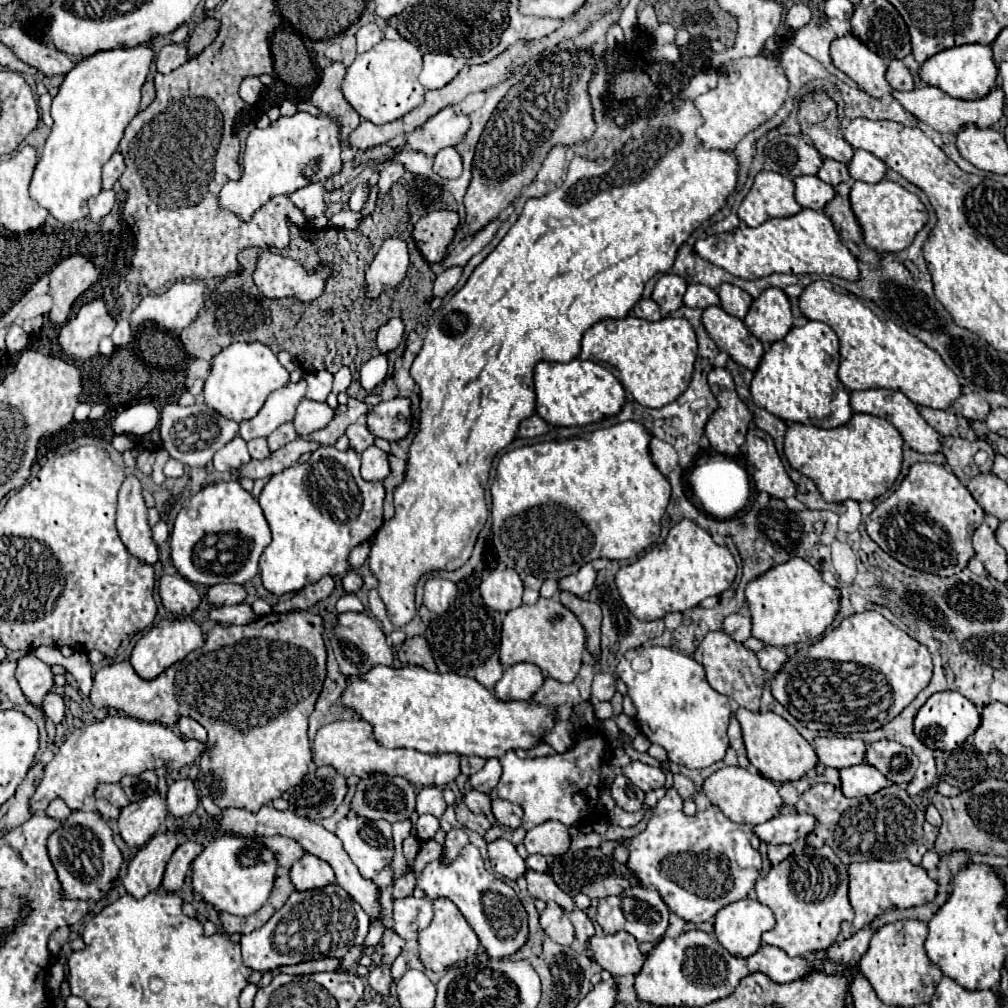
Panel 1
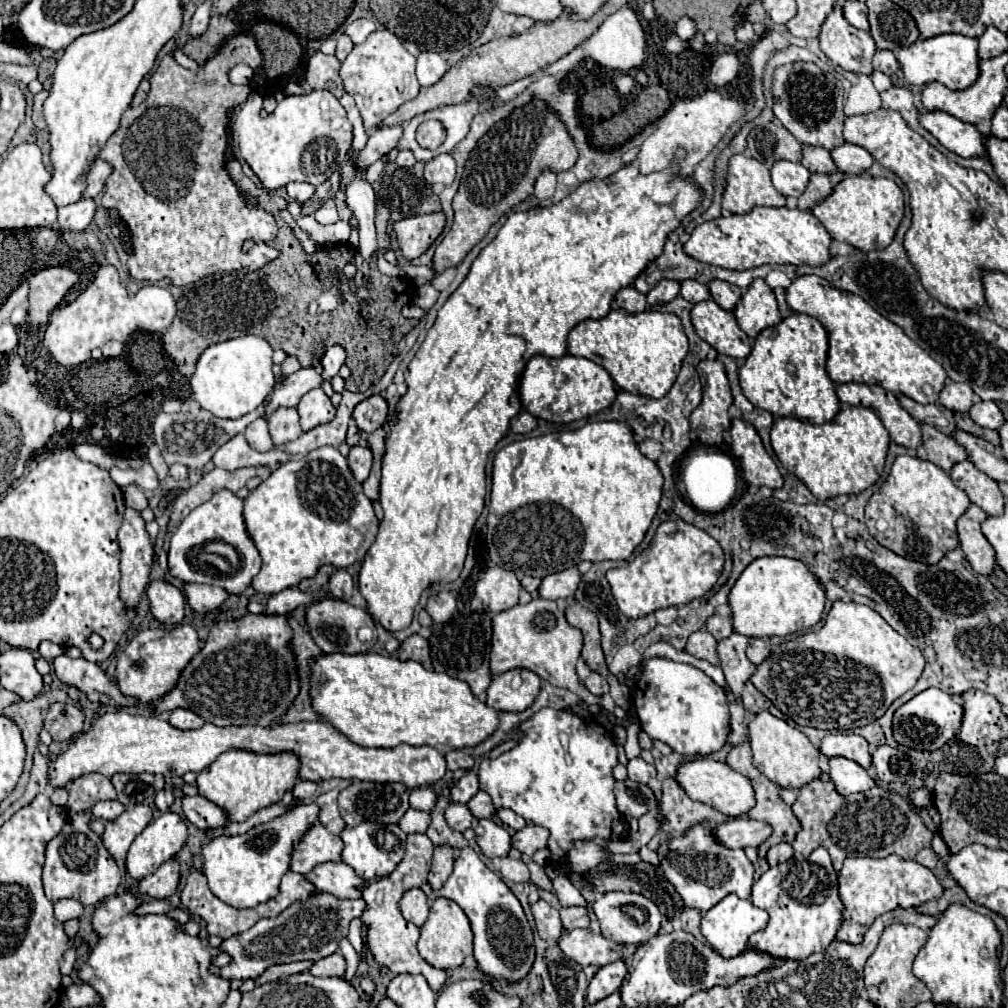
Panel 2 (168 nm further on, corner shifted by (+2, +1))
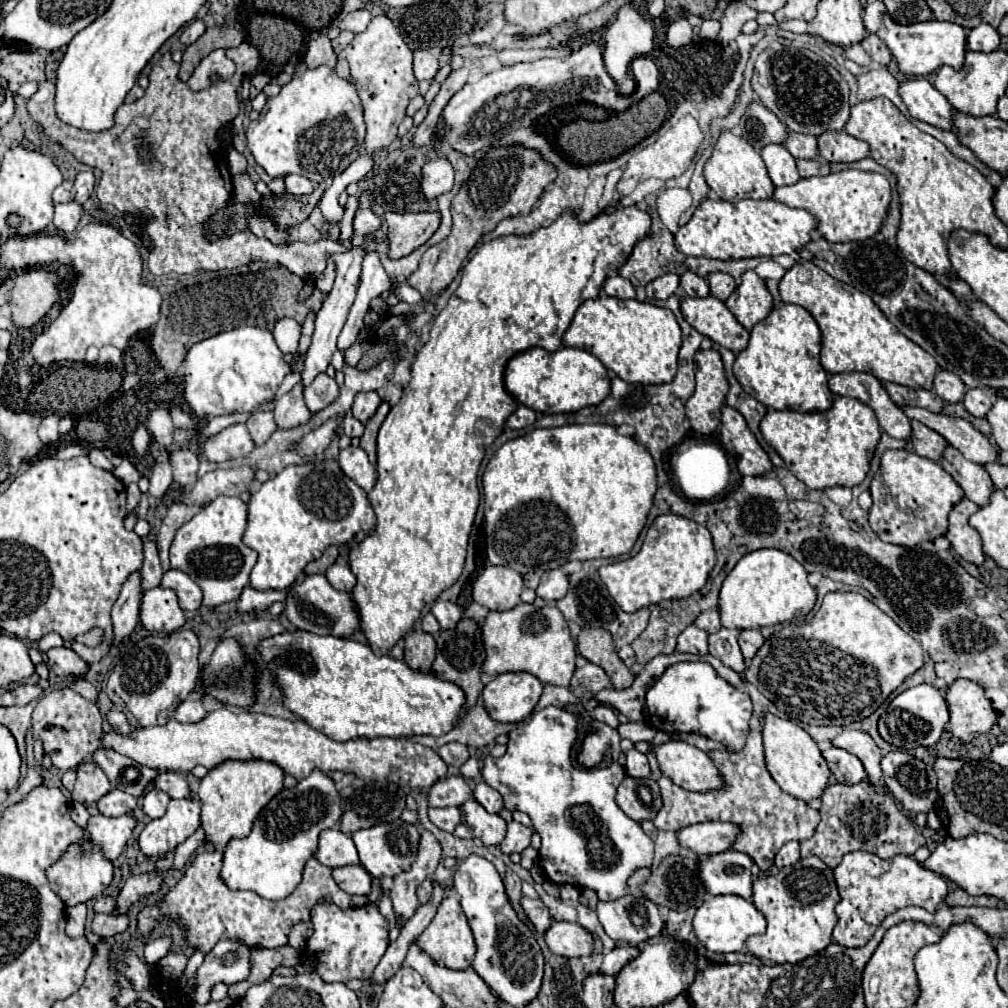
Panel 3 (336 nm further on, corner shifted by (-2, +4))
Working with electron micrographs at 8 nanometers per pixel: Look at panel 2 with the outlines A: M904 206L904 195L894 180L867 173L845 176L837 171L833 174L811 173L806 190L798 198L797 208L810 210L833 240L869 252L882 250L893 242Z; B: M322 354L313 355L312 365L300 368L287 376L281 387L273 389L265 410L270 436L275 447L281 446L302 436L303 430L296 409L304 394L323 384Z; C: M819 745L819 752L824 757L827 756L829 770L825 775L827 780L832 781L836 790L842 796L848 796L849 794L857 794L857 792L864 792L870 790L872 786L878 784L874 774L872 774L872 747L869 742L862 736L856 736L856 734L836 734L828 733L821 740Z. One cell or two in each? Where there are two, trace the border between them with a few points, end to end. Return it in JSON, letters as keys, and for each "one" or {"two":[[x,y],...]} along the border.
{"A":{"two":[[845,176],[827,194],[809,209]]},"B":{"two":[[295,407],[278,406],[267,419]]},"C":{"two":[[829,759],[834,755],[842,755],[853,759],[869,771]]}}

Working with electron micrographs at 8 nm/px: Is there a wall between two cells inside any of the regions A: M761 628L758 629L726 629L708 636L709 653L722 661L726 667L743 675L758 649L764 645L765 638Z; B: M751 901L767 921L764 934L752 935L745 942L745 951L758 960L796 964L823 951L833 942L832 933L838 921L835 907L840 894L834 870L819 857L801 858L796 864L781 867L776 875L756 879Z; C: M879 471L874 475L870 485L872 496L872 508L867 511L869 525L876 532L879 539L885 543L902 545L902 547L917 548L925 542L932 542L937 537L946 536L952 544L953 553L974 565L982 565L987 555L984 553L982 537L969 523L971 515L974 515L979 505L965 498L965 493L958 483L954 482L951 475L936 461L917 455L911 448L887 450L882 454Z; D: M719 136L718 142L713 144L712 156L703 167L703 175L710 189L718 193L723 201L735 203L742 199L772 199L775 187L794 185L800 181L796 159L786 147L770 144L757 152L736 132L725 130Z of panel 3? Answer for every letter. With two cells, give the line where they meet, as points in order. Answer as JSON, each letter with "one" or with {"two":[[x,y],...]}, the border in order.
{"A":{"two":[[741,631],[737,642],[744,662],[747,665]]},"B":"one","C":{"two":[[964,498],[950,511],[945,535]]},"D":{"two":[[759,152],[767,174],[775,186]]}}

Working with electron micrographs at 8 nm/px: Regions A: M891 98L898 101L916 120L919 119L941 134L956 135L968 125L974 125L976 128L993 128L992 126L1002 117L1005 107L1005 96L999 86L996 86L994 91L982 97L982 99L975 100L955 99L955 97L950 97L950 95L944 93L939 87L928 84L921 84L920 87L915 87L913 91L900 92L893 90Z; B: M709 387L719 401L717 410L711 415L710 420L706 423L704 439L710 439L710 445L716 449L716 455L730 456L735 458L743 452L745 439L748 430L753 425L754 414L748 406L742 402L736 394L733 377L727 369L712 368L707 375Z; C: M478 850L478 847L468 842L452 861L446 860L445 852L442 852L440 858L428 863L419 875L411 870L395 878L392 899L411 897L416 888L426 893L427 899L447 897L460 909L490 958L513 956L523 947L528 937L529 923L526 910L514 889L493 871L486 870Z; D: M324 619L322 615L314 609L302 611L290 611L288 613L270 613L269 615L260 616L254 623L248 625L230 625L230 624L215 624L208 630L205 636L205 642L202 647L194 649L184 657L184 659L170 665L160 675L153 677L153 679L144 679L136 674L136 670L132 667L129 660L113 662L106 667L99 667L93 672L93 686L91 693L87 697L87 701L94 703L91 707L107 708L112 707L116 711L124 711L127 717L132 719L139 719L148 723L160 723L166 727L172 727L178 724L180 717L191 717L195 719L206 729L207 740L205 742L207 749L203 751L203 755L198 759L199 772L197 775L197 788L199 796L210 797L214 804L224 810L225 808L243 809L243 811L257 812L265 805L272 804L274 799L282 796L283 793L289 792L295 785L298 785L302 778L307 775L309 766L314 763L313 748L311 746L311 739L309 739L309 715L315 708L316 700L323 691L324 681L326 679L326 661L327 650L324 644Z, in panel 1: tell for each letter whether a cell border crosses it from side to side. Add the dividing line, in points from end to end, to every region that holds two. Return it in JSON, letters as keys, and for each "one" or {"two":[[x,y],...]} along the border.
{"A":"one","B":"one","C":"one","D":"one"}

